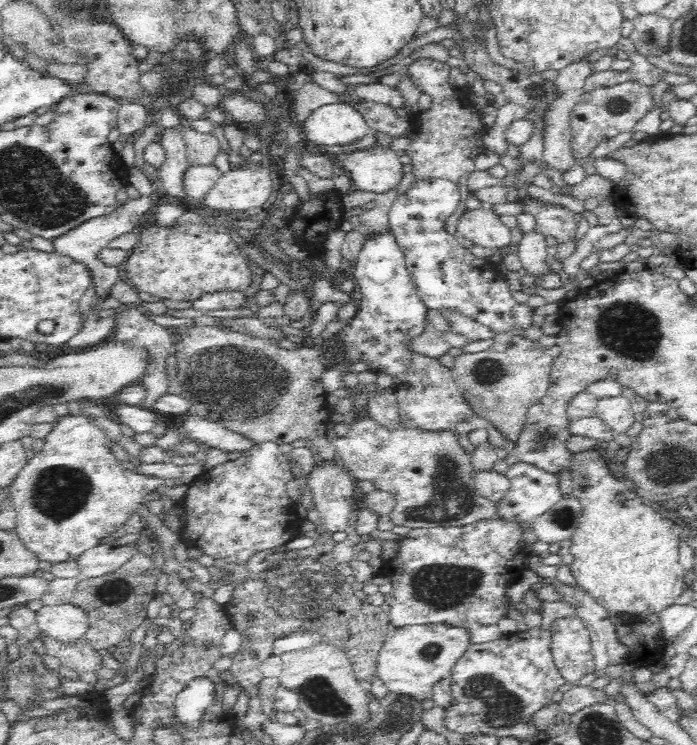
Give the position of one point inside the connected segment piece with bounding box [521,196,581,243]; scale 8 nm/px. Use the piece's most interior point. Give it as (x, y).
(558, 223)

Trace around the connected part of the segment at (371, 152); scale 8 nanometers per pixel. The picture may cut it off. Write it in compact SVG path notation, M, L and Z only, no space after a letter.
M380 145L336 158L338 169L348 174L353 188L364 192L379 195L394 191L404 176L398 154Z

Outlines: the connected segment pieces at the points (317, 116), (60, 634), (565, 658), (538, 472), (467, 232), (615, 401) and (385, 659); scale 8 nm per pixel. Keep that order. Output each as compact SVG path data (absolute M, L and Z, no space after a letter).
M327 104L306 120L307 146L346 146L370 134L371 128L362 112L348 104Z
M71 602L60 606L44 605L35 613L42 634L66 645L72 646L80 639L85 639L86 632L90 630L85 610Z
M575 617L558 620L555 624L555 639L552 642L553 659L556 666L563 673L566 682L579 681L585 674L595 670L595 660L591 651L590 636L582 622Z
M512 460L506 478L510 482L512 490L510 490L508 498L504 500L504 504L498 507L500 515L506 521L516 521L523 525L532 526L534 520L551 510L563 497L560 491L559 476L555 472L548 472L531 464Z
M485 208L466 211L459 220L457 232L459 236L472 240L474 245L486 248L504 249L513 244L511 228L493 210Z
M626 397L601 398L596 405L596 417L600 418L614 436L626 434L634 424L634 409Z
M444 624L416 625L393 630L378 652L377 676L392 694L404 694L418 702L430 700L440 682L451 680L455 664L468 650L468 642L468 632Z

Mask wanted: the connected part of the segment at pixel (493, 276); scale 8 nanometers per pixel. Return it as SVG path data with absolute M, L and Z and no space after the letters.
M417 179L403 195L397 195L392 202L388 215L392 238L404 253L405 265L417 289L418 297L430 310L472 319L496 333L521 327L526 329L532 325L531 307L518 303L512 297L512 290L506 282L506 277L498 269L499 264L492 263L490 258L476 257L472 249L462 246L456 236L445 228L447 220L457 211L461 199L462 194L459 192L458 185L451 180Z

